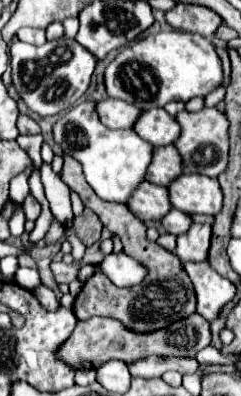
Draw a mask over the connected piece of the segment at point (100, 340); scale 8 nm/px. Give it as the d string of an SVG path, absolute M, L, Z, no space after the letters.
M192 314L180 322L170 324L164 330L156 330L152 334L136 334L128 328L124 328L118 320L114 318L100 318L94 316L86 322L78 322L70 338L62 344L62 350L58 352L58 358L66 362L70 368L92 368L96 370L104 362L118 358L128 362L134 362L138 358L146 356L196 356L198 350L206 348L210 344L210 326L200 314Z

